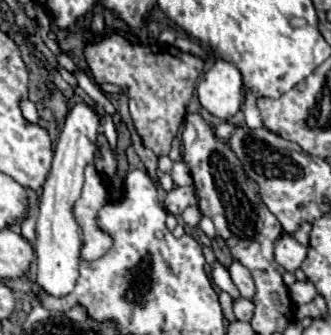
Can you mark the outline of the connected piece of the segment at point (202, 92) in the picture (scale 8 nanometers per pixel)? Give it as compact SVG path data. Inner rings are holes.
M217 60L197 84L197 96L205 110L221 120L229 120L239 112L243 100L241 72L227 60Z

